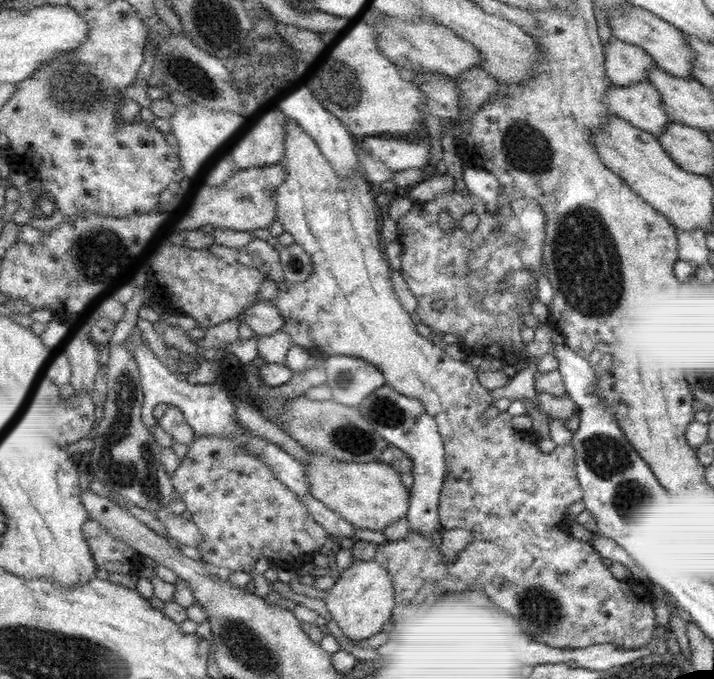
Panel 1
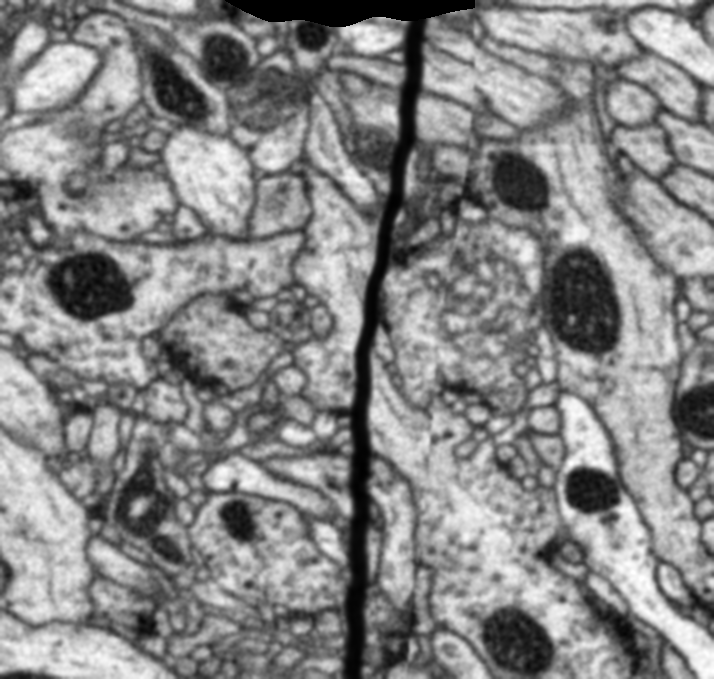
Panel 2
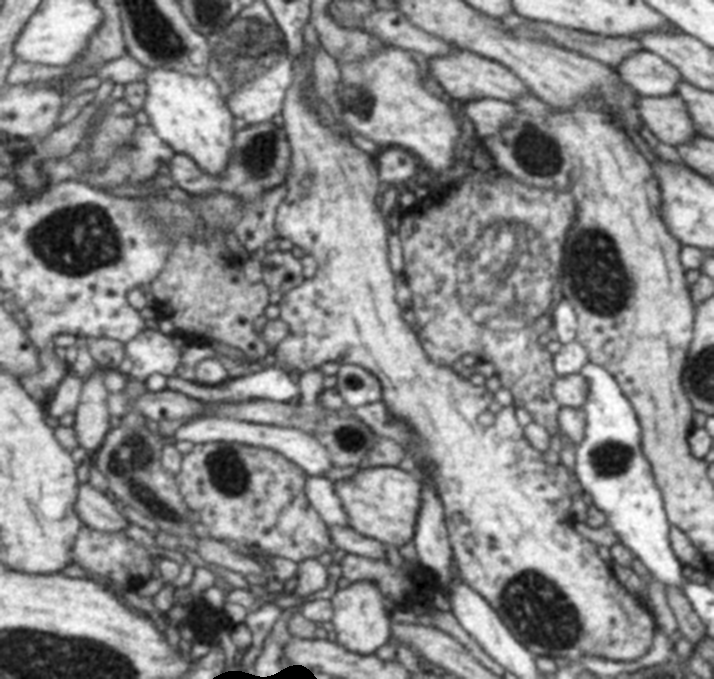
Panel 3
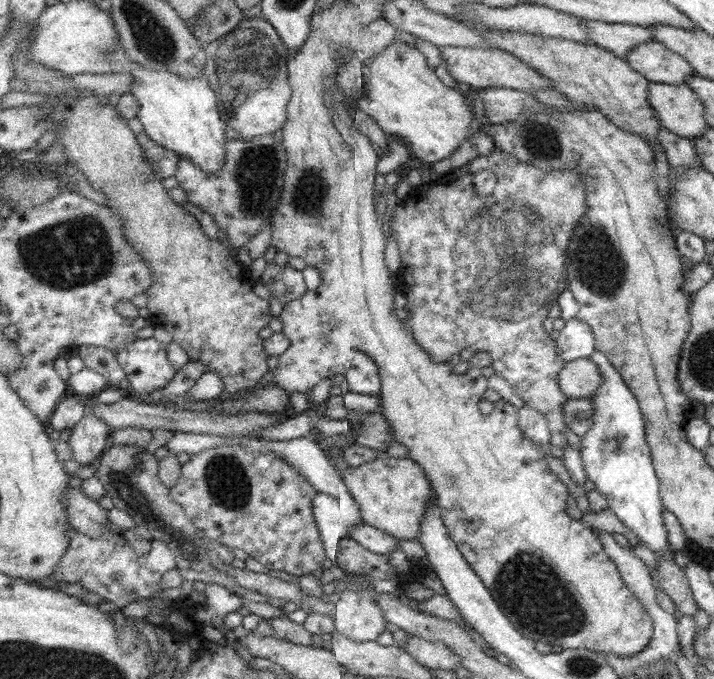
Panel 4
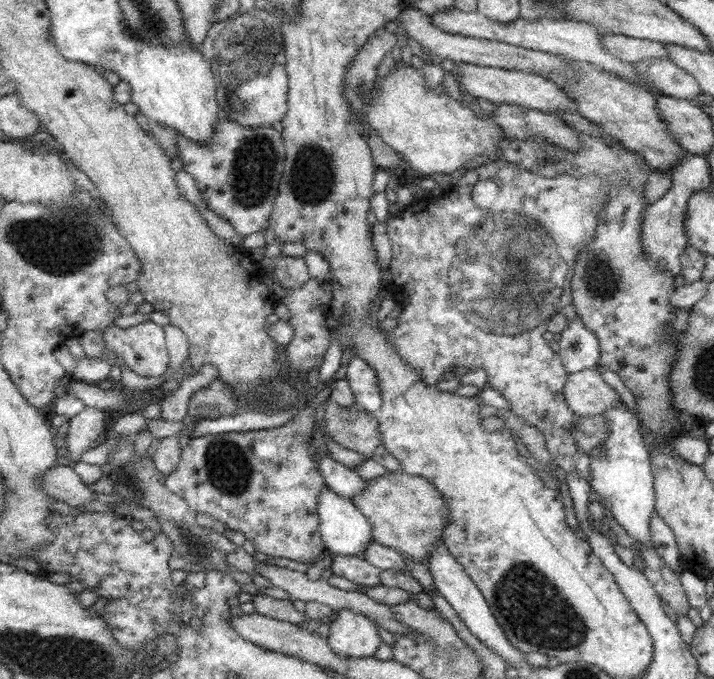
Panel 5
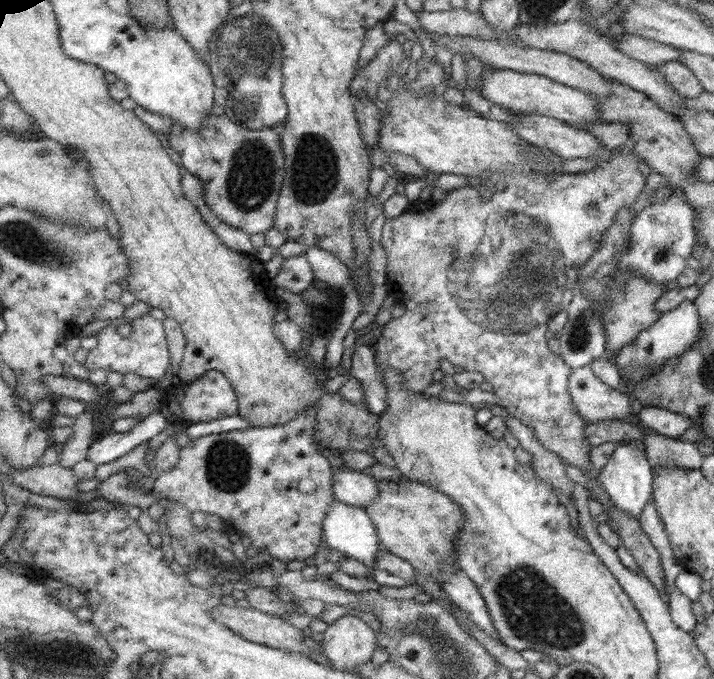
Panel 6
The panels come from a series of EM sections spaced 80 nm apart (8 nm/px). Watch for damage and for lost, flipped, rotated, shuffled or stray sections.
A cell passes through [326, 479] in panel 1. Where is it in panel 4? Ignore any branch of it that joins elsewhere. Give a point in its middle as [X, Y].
[391, 494]

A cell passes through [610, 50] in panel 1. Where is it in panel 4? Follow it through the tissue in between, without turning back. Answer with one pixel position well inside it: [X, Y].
[659, 65]

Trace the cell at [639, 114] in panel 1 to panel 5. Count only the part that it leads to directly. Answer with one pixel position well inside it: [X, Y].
[693, 130]

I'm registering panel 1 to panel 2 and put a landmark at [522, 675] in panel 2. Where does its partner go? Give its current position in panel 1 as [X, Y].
[546, 642]

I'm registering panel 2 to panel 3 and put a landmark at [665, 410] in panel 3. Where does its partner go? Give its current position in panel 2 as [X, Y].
[651, 444]

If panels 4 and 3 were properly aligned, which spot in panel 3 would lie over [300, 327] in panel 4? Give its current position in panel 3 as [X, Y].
[300, 314]

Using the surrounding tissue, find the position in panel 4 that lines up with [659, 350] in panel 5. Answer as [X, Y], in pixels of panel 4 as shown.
[659, 337]

